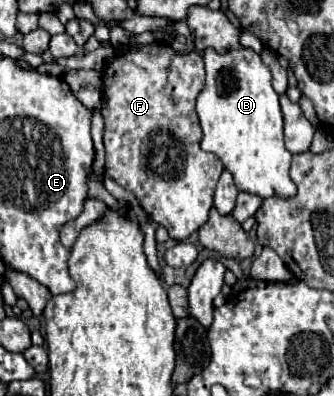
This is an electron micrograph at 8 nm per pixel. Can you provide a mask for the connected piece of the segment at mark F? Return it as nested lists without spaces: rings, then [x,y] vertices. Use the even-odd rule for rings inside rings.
[[[153,43],[139,51],[119,53],[103,69],[105,103],[101,115],[105,119],[103,145],[107,173],[125,191],[133,193],[151,221],[163,225],[175,241],[185,241],[191,233],[197,233],[197,229],[207,223],[209,209],[213,207],[215,185],[223,171],[223,163],[217,159],[217,155],[205,153],[199,147],[203,133],[195,113],[195,103],[203,85],[203,57],[195,51],[189,55],[179,55],[163,43]]]

